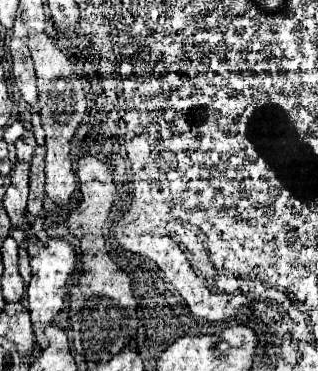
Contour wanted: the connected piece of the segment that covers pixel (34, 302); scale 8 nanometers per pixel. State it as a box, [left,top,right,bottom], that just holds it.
[25,234,77,348]

